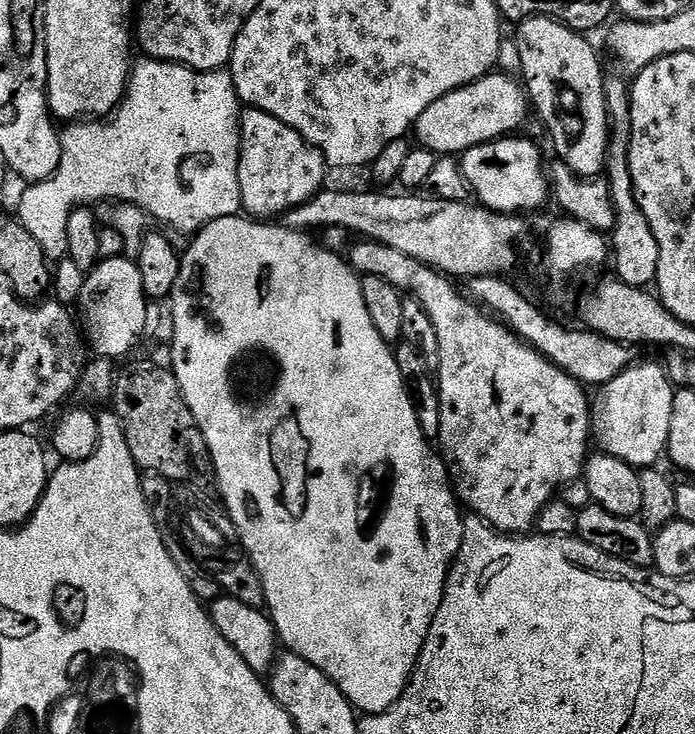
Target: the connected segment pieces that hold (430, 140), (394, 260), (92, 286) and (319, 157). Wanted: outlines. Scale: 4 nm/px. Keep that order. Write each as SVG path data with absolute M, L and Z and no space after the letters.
M496 70L473 84L447 92L434 106L426 106L414 125L419 147L437 154L462 154L468 148L519 133L528 112L530 116L530 101L525 89L512 80L511 75Z
M361 239L360 244L353 243L346 259L361 277L377 276L386 282L390 282L401 293L411 294L416 303L420 305L422 311L430 314L430 322L434 322L436 331L435 351L440 351L440 376L438 375L438 391L440 394L440 409L442 410L442 426L440 427L440 439L438 441L438 451L448 468L448 479L452 482L452 491L455 492L457 501L465 509L480 515L479 519L483 523L493 527L498 532L505 534L528 534L533 531L540 511L559 493L565 484L572 480L581 479L584 475L584 466L590 455L590 433L592 430L592 410L590 407L590 396L587 396L585 385L580 384L573 376L563 372L558 366L554 366L538 350L534 350L524 343L507 324L499 319L493 318L485 312L479 304L472 303L467 295L461 294L451 279L442 272L437 272L435 268L402 254L402 250L394 250L394 246L382 246L373 240Z
M101 259L96 267L85 275L82 294L78 301L78 320L91 351L93 348L96 351L95 355L100 358L126 355L142 340L149 303L148 297L144 295L142 274L135 260Z
M245 107L240 114L240 161L238 162L238 182L240 202L243 211L252 218L276 218L302 203L303 194L315 194L325 187L324 155L307 144L286 122L278 122L270 114L257 108Z

